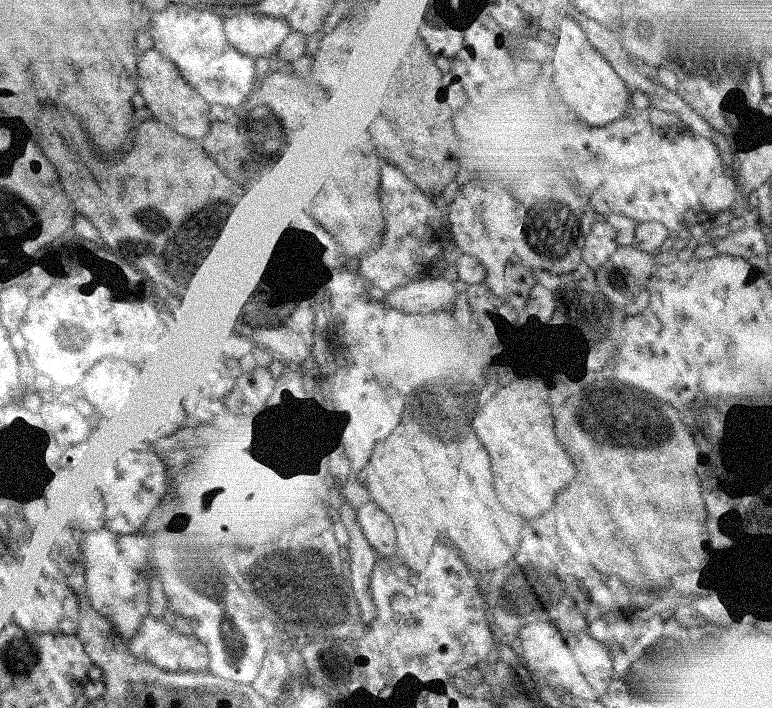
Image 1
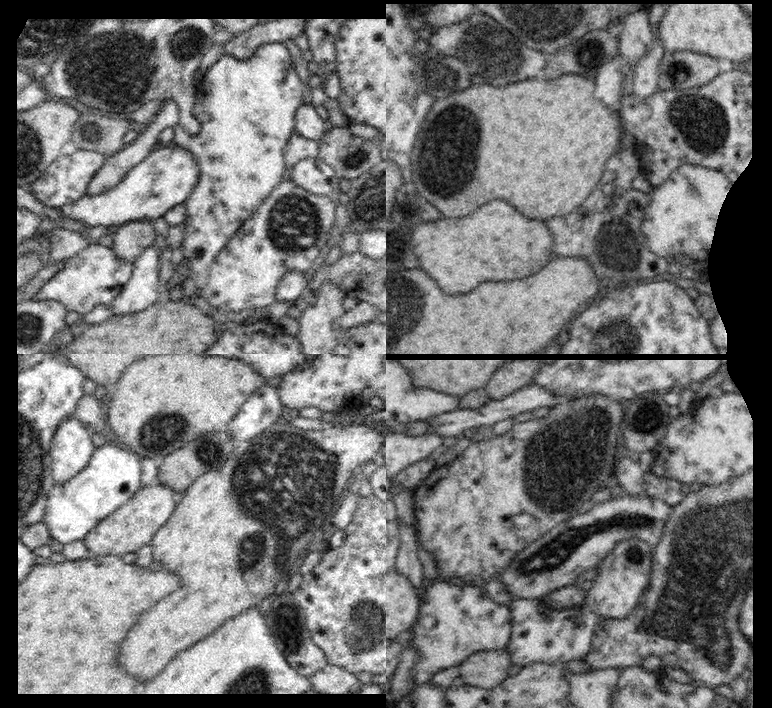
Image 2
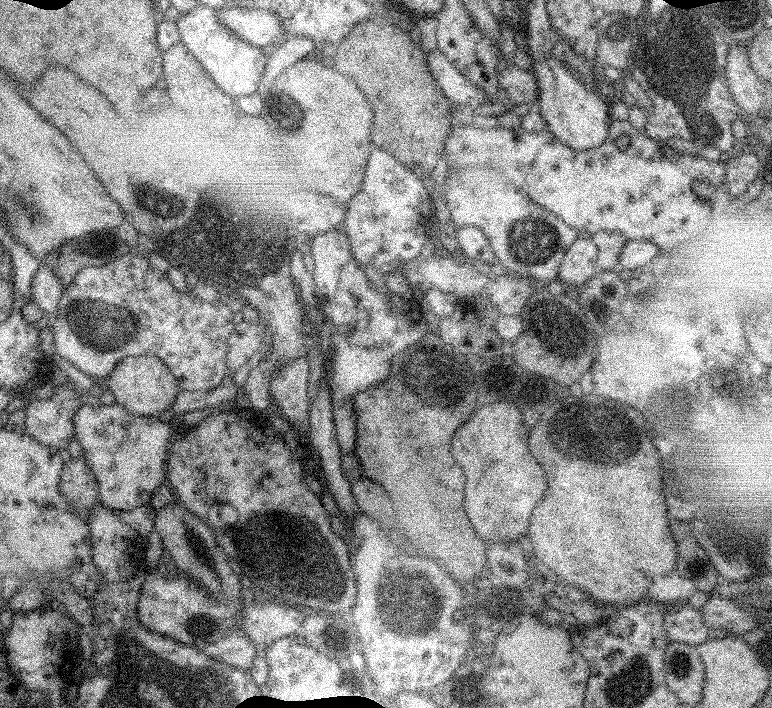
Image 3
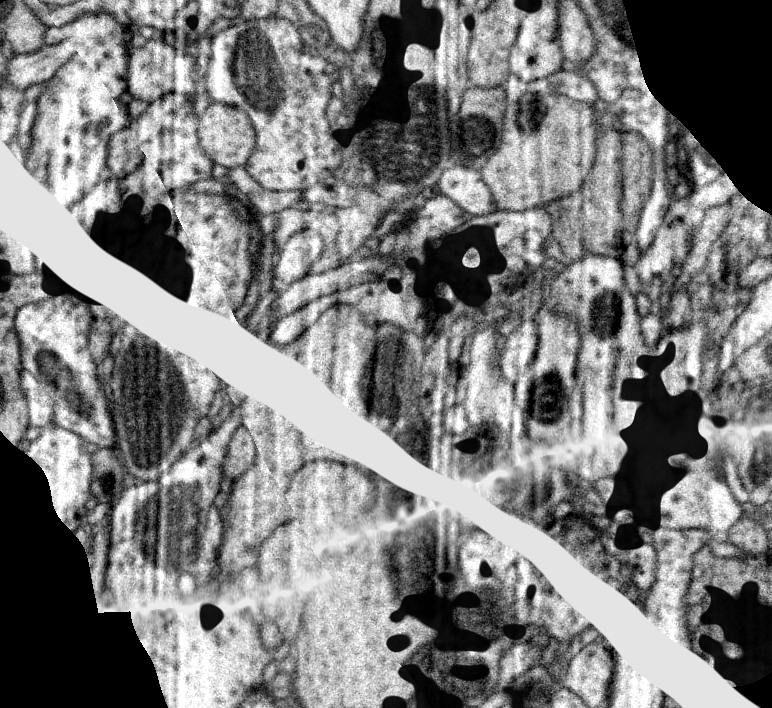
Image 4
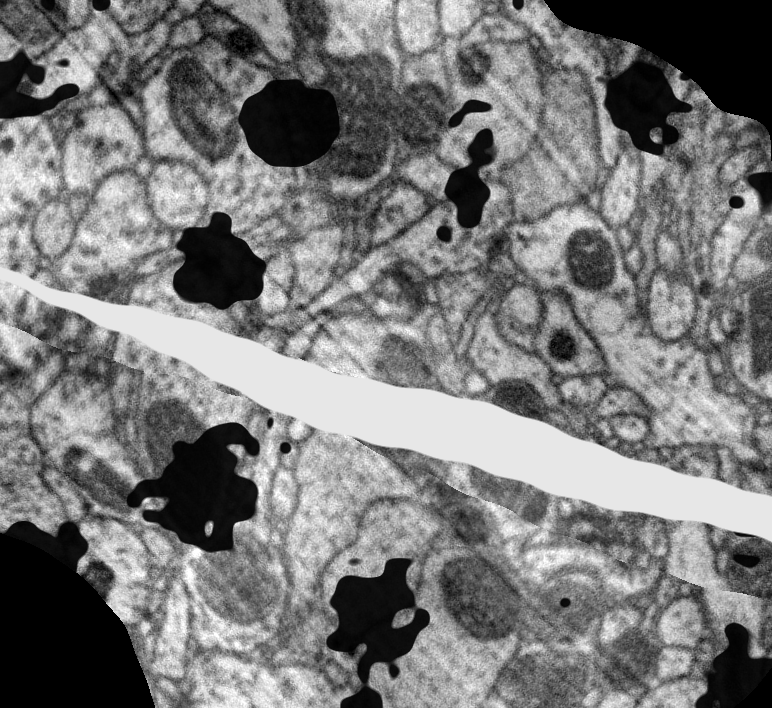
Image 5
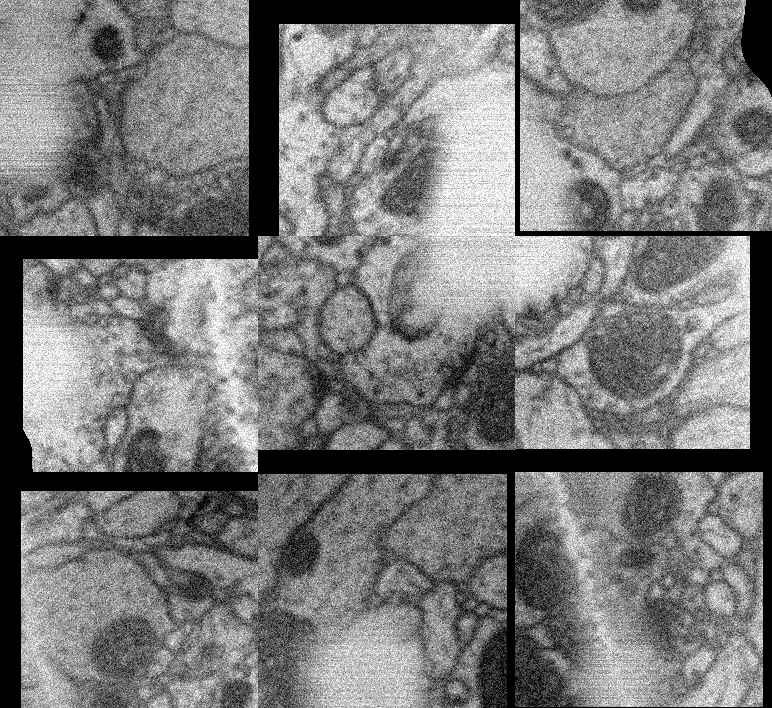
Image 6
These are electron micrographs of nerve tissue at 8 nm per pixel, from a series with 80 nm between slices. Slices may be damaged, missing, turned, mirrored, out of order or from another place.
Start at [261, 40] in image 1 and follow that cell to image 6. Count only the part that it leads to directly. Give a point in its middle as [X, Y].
[440, 610]

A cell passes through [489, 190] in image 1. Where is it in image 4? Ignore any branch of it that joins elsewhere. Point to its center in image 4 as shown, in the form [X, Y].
[548, 390]

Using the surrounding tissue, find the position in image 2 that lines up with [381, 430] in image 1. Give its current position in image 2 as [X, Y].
[406, 377]

